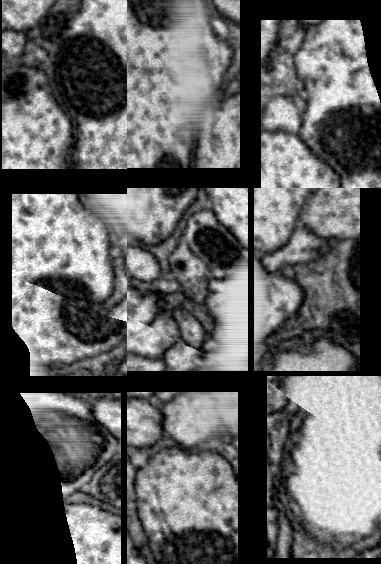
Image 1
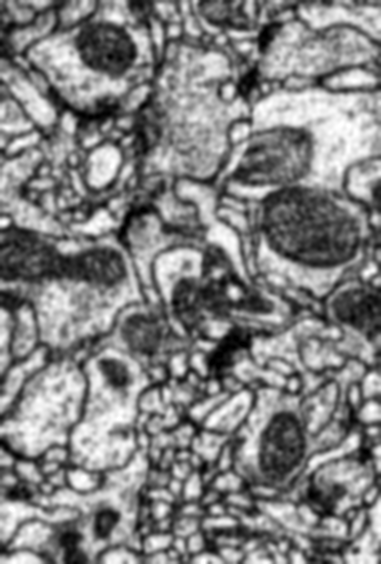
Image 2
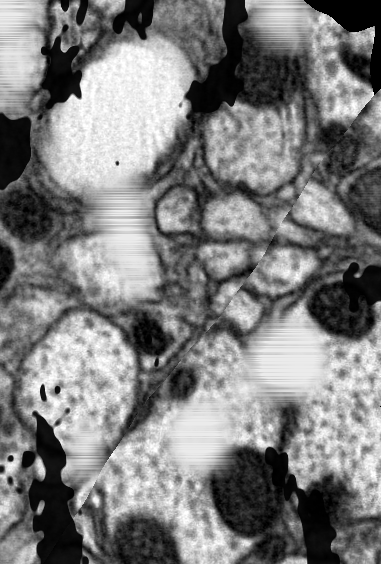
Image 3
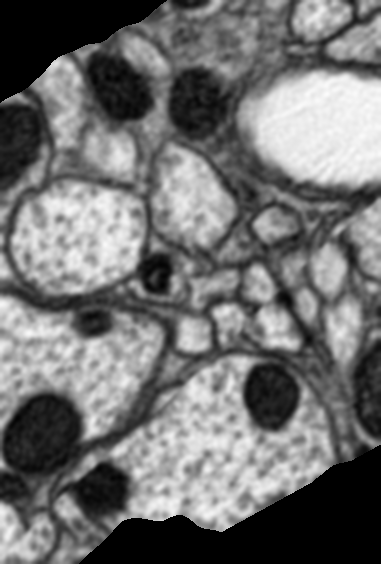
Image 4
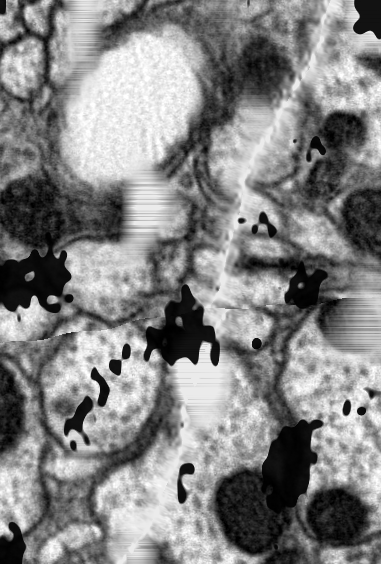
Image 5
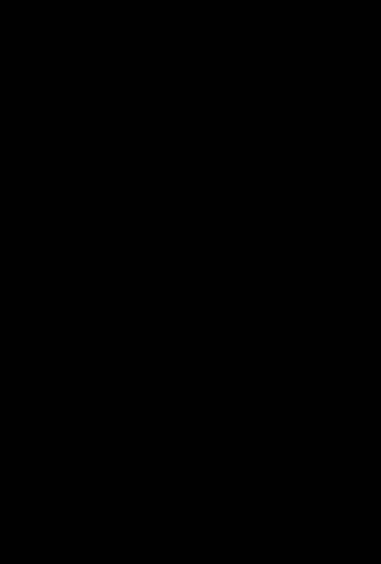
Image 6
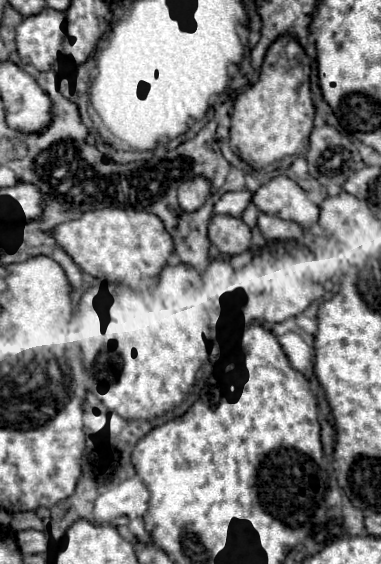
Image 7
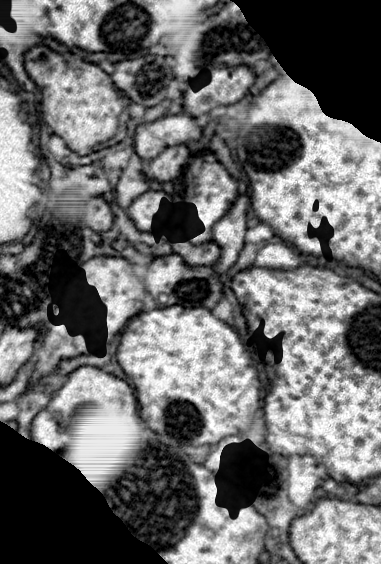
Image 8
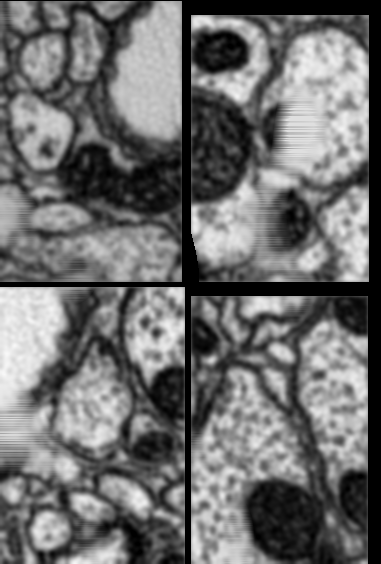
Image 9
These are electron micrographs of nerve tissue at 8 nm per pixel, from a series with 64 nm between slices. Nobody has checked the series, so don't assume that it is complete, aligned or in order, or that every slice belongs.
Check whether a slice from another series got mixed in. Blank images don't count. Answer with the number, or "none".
2

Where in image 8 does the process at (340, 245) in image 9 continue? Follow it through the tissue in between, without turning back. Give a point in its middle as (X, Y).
(354, 383)

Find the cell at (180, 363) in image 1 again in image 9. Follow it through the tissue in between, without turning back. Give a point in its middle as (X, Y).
(50, 531)

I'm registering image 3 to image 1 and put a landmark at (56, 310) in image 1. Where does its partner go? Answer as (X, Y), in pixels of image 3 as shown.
(376, 327)

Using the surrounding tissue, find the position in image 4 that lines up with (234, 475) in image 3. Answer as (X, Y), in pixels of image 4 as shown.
(51, 416)

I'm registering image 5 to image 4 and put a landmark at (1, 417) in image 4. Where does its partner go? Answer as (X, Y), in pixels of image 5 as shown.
(215, 532)

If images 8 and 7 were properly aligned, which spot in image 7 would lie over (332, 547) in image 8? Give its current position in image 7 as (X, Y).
(85, 561)

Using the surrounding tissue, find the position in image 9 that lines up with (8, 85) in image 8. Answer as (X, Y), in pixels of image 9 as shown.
(63, 337)

